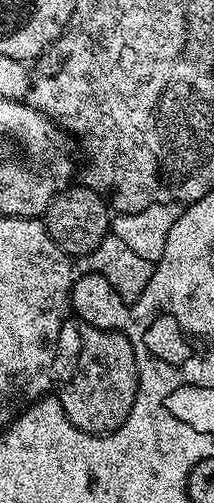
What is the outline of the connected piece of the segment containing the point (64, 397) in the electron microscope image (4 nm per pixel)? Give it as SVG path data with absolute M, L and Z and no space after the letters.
M81 325L74 370L59 391L65 416L81 432L106 435L126 420L138 392L138 363L134 347L125 335L113 329Z

